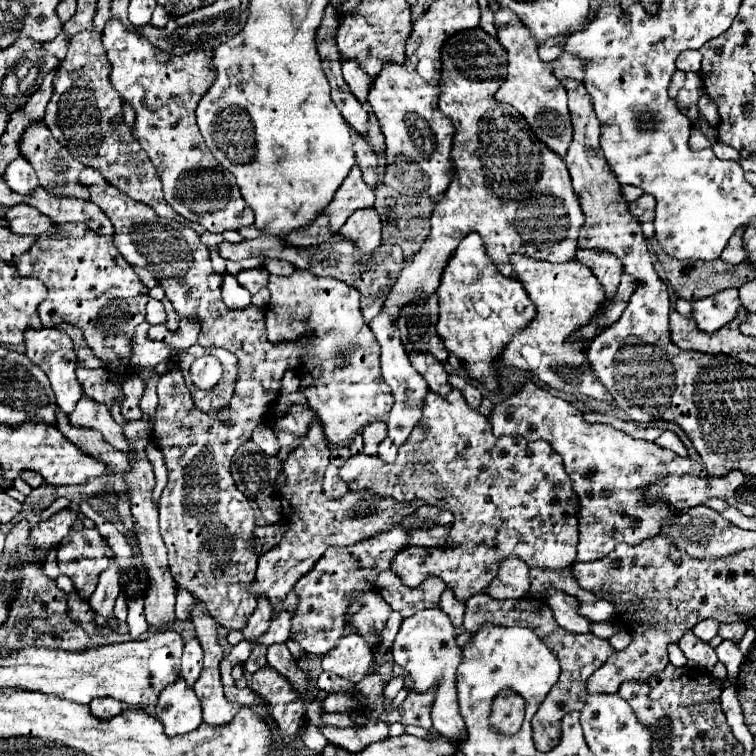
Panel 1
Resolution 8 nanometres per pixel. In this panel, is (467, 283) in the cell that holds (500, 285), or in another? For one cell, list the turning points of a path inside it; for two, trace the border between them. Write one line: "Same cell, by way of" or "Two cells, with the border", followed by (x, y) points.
Same cell, by way of (481, 289)

